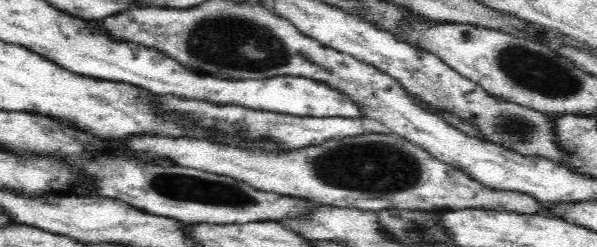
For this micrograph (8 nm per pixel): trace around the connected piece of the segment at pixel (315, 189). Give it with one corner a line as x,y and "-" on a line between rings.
368,133
277,155
242,150
210,139
166,138
150,134
134,135
116,143
135,152
167,158
186,168
235,178
262,192
306,198
320,205
343,209
374,211
400,208
435,212
482,209
560,218
551,216
548,205
538,202
533,196
484,186
461,169
434,158
421,146
395,134

